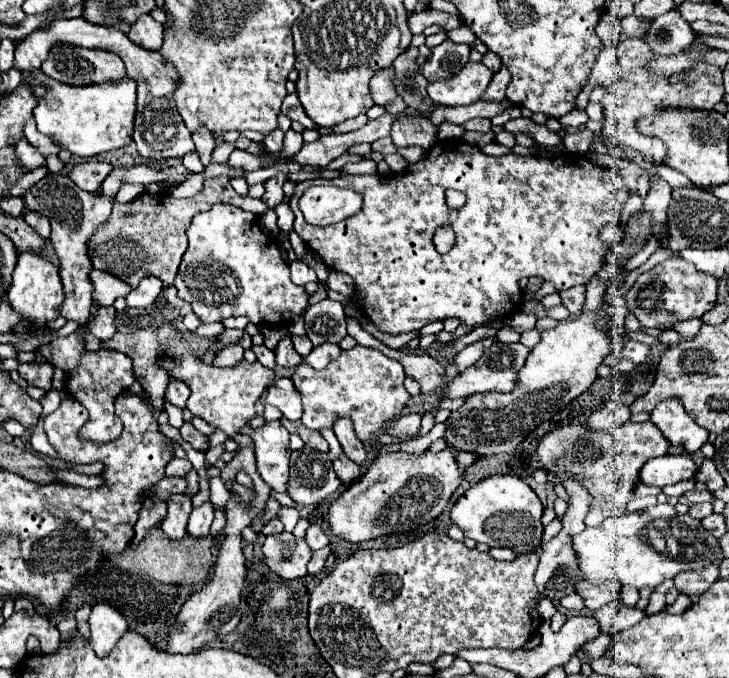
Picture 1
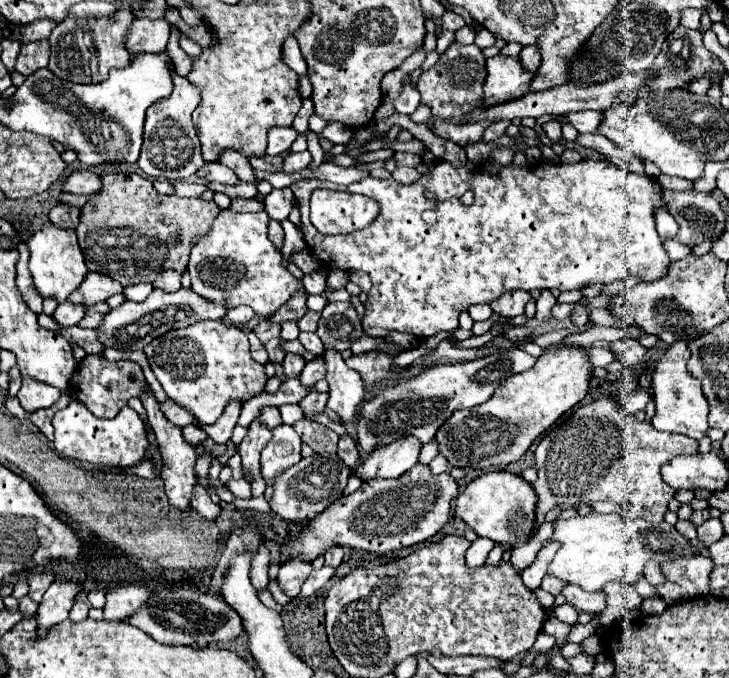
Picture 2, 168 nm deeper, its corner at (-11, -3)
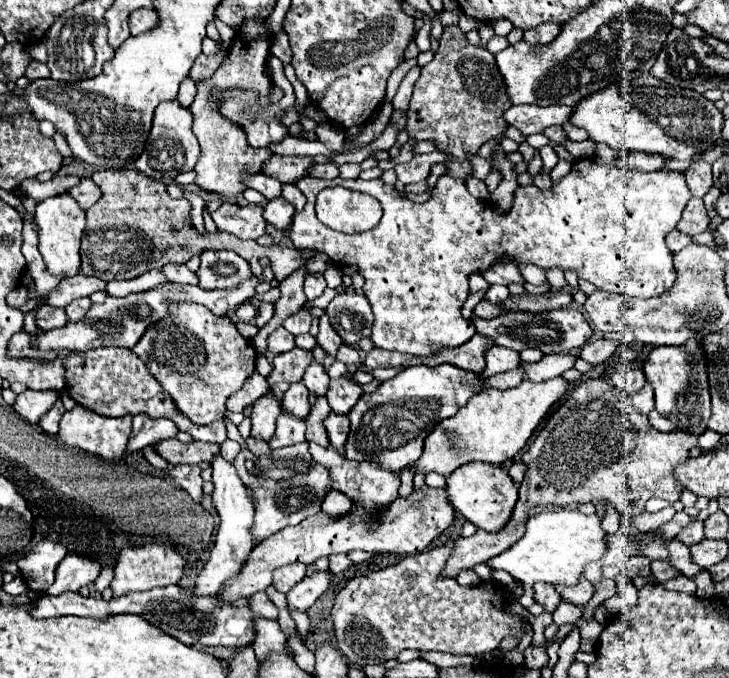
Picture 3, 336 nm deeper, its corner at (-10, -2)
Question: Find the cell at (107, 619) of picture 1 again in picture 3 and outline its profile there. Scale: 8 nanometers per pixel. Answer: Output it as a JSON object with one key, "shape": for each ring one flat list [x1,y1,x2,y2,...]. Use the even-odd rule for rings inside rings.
{"shape":[[147,543,141,547,127,547,121,551,121,557,115,567,115,579,111,583,113,597,123,597,131,591,147,591,155,587,167,587,181,579,185,561,175,553,171,543]]}

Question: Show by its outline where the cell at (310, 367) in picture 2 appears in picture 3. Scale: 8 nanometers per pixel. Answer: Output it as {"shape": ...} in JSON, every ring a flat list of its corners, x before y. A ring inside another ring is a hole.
{"shape":[[297,381,293,383,285,395,283,395,283,407,285,411,297,415,297,417,307,417,309,415,309,403,307,403,307,397,309,397,309,391,307,387,303,385,303,381]]}

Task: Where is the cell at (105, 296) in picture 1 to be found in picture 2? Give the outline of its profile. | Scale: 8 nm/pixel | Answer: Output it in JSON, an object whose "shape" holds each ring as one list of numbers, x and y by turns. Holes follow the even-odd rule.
{"shape":[[88,272,88,276,84,278,84,282,68,296,68,302,74,304,84,304,84,306,92,306,96,302,104,302,108,296,120,294,122,286,98,272]]}

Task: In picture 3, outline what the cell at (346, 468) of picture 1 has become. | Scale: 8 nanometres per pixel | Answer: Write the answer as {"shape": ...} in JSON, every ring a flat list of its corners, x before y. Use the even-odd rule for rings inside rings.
{"shape":[[331,413,325,419,325,427,327,427,327,433,329,433,331,447,337,449,343,455,343,445,347,441,347,433,349,433,349,417,347,415]]}

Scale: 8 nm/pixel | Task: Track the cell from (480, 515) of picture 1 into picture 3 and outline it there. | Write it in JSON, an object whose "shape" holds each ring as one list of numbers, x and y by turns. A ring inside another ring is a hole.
{"shape":[[475,461,461,465,459,469,455,469,455,473,447,477,447,495,449,495,449,503,467,521,471,521,475,527,483,531,497,533,499,529,503,529,503,525,507,525,507,519,511,519,515,501,519,499,519,487,501,467]]}

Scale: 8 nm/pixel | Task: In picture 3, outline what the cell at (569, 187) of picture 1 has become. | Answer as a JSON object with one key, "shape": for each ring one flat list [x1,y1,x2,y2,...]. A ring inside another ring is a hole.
{"shape":[[587,157,587,159,577,159,573,165,581,165,581,171,579,169,571,169,561,181,553,183,549,189,539,189,537,185,519,185,513,193,513,205,507,213,499,213,491,201,479,201,475,199,467,189,465,189,465,183,459,181,459,179,451,179,447,175,443,175,437,185,435,185,435,191,433,191,433,197,427,201,427,203,413,203,411,199,407,197,401,197,399,191,393,187,393,185,387,185,383,183,383,179,371,179,371,181,363,181,363,179,351,179,351,181,345,181,345,179,317,179,317,177,301,177,295,185,303,191,303,195,307,197,307,205,301,213,297,213,293,217,293,227,291,227,291,243,297,247,297,249,315,249,315,251,321,251,325,255,329,255,337,265,343,265,343,267,351,267,355,265,357,267,357,273,365,279,365,285,363,285,363,291,365,291,365,297,369,299,371,303,371,309,373,309,373,315,375,315,375,323,371,327,371,341,381,347,381,349,395,349,395,351,401,351,401,353,409,353,409,355,421,355,421,357,427,357,431,353,431,347,433,345,445,345,445,347,457,347,457,345,463,345,465,341,469,341,475,331,469,333,469,327,471,323,467,323,463,317,461,317,461,305,465,303,467,299,467,287,469,287,469,277,473,273,485,273,489,271,495,263,499,261,509,261,509,263,515,263,515,265,527,265,527,263,533,263,541,269,561,269,561,271,575,271,579,279,585,279,589,283,593,283,597,289,601,291,609,291,609,293,627,293,631,297,657,297,661,293,665,293,673,281,675,281,675,267,673,267,673,255,671,251,667,249,665,245,665,235,675,229,675,225,679,223,681,219,681,213,687,205,687,201,691,199,691,191,687,187,687,181,685,181,685,173,681,171,635,171,635,169,619,169,619,167,611,167,611,165,605,165,599,161,599,157],[333,185,341,185,341,187,349,187,353,191,361,191,361,193,367,193,367,195,373,195,375,199,379,199,381,207,383,207,383,219,379,221,379,225,371,231,365,231,365,233,357,233,357,235,345,235,345,233,337,233,325,225,321,225,315,217,315,211,313,211,313,205,315,205,315,197,321,189,327,187,333,187]]}

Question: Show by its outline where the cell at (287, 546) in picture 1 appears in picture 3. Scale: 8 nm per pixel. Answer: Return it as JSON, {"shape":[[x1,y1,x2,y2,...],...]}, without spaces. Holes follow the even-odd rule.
{"shape":[[291,563,283,565,273,573,273,587,281,593,287,593,295,583,299,583,307,573,307,565,303,563]]}

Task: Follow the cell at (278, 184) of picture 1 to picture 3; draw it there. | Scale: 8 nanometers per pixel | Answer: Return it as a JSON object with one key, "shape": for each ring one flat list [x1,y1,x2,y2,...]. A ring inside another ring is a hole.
{"shape":[[277,197,275,201,267,201,263,217,267,223,275,225,277,229,285,229,291,223,293,213,295,213,293,205,289,201,285,201,283,197]]}

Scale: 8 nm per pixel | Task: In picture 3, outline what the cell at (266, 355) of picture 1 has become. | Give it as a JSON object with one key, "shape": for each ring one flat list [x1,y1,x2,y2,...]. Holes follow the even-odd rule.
{"shape":[[277,327,271,335,269,335,269,353,275,353,275,355,279,355,279,353,285,353,285,351,289,351,291,347,295,347,295,337,285,329,285,327]]}

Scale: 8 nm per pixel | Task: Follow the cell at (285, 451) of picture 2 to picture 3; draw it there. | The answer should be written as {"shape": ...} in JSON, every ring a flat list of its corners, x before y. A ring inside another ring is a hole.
{"shape":[[249,437,245,443,247,443,247,447,249,447,249,451,251,451,253,455,271,457,271,447,269,447,267,441,257,441,257,439,251,439,251,437]]}

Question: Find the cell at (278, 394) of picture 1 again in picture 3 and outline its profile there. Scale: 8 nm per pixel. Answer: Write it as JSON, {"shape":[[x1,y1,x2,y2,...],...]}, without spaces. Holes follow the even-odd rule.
{"shape":[[311,363,309,369,307,369,305,375,303,375,303,381,305,381,307,389,309,389,311,393,315,393,317,397,325,397,325,395,327,395,327,389,329,389,329,375,323,371,321,365]]}

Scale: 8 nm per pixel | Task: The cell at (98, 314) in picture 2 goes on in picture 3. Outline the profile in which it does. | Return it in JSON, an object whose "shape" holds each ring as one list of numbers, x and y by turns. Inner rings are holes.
{"shape":[[83,297,79,301,73,301,71,305,67,305,65,311,67,311,69,321,79,321,87,313,87,307,91,307,91,299,87,299,87,297]]}

